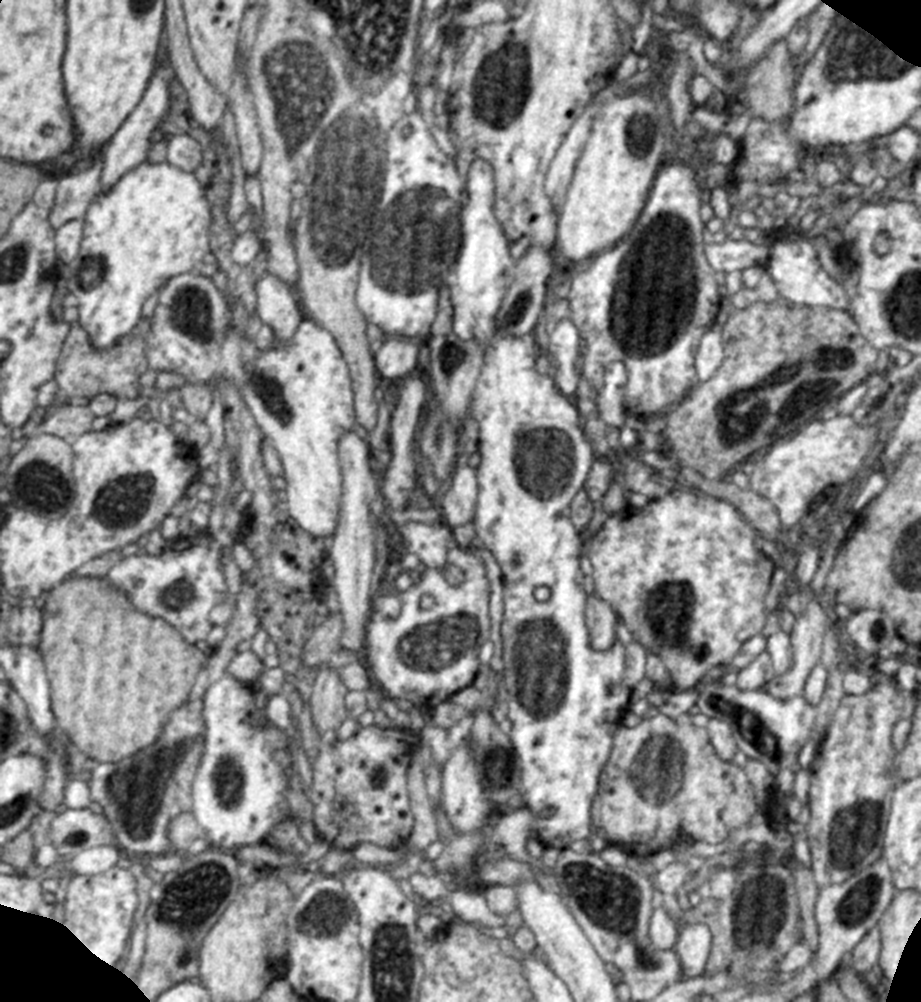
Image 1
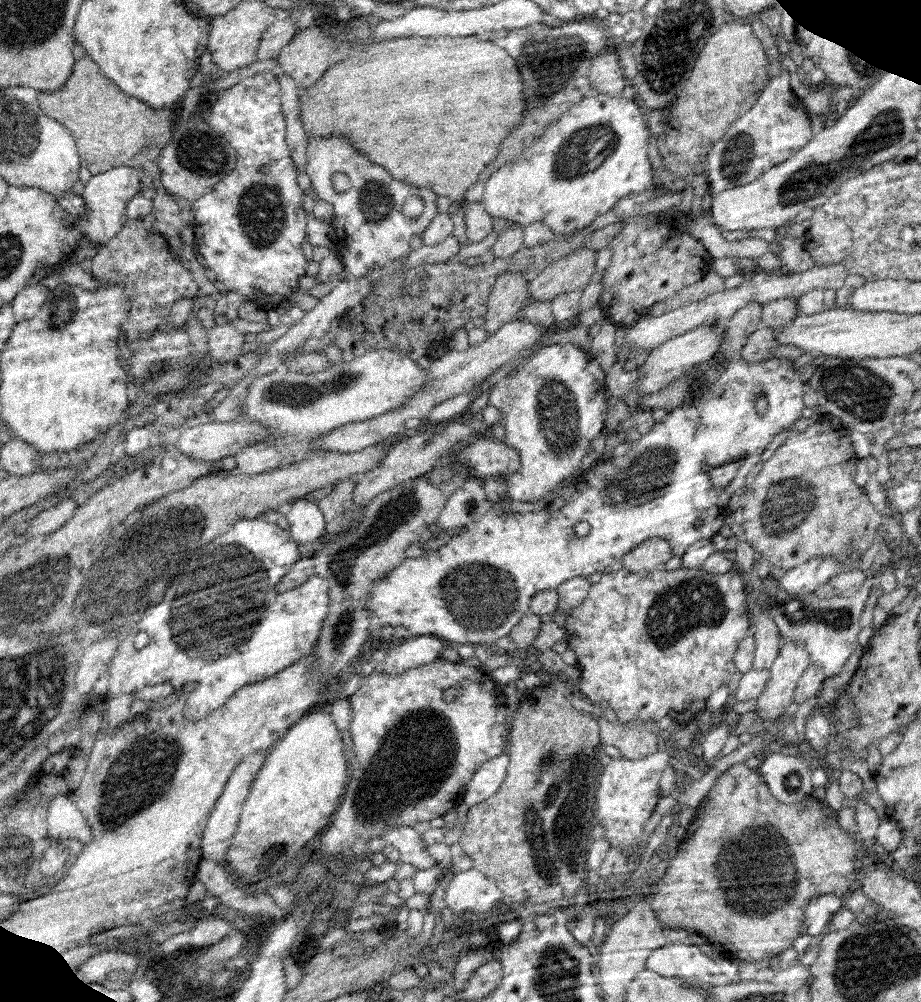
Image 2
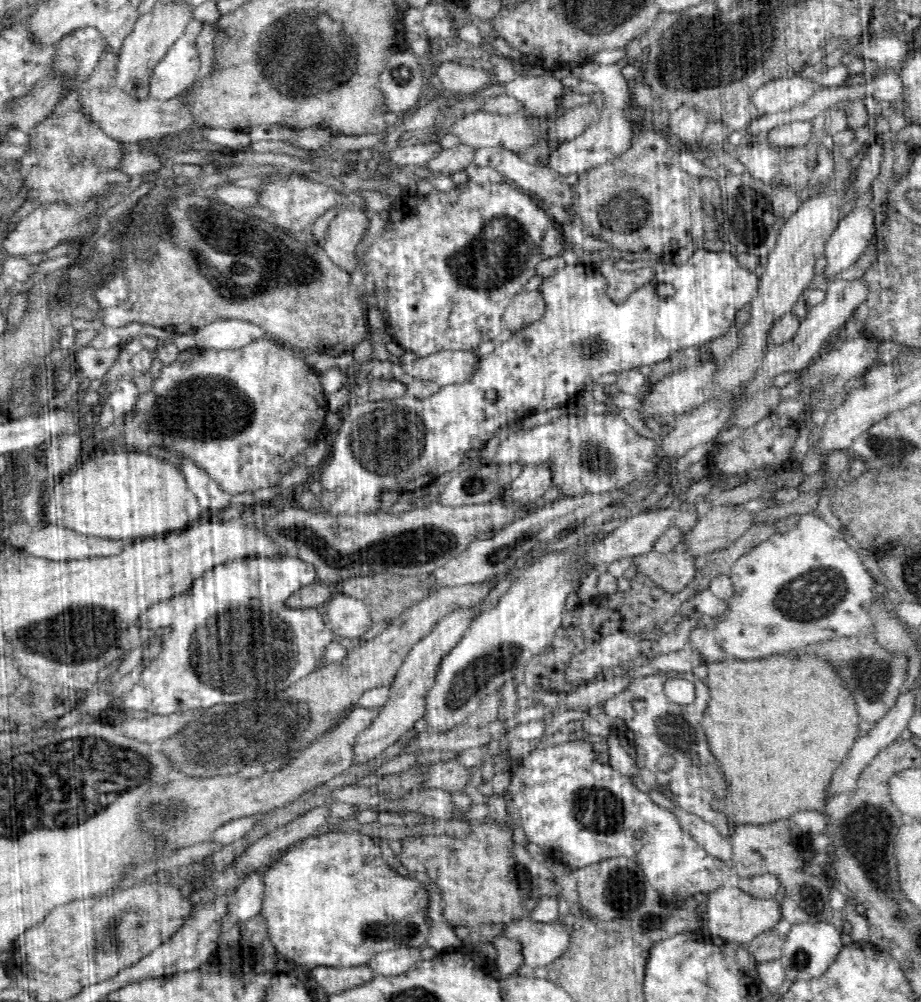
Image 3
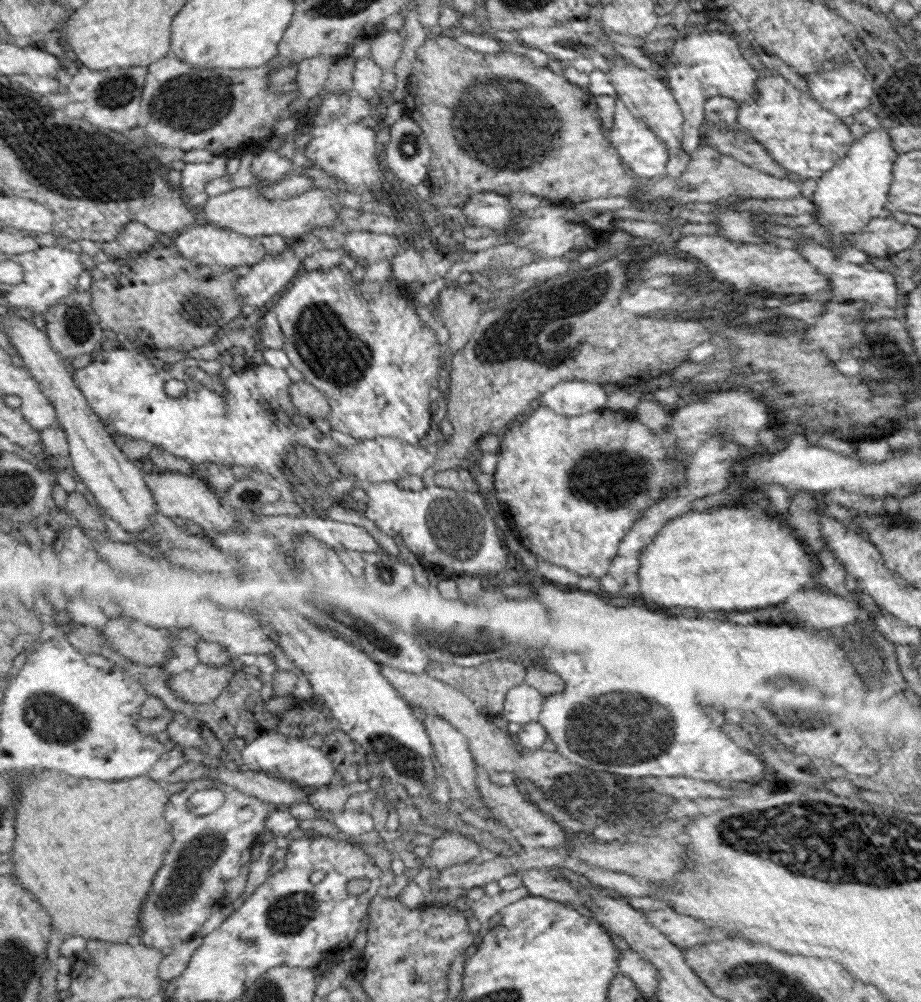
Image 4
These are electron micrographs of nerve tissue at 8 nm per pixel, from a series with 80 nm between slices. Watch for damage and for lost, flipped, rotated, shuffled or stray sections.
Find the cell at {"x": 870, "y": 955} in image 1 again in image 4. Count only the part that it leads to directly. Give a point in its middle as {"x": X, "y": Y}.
{"x": 0, "y": 57}

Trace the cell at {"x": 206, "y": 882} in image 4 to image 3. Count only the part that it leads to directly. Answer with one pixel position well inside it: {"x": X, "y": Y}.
{"x": 640, "y": 715}

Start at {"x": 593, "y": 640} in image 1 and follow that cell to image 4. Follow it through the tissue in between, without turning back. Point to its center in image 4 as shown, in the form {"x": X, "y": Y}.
{"x": 309, "y": 400}

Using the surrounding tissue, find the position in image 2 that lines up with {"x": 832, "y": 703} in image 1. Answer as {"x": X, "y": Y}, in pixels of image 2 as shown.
{"x": 828, "y": 699}

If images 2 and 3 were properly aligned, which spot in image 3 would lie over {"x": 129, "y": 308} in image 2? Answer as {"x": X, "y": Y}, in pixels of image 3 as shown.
{"x": 440, "y": 876}

